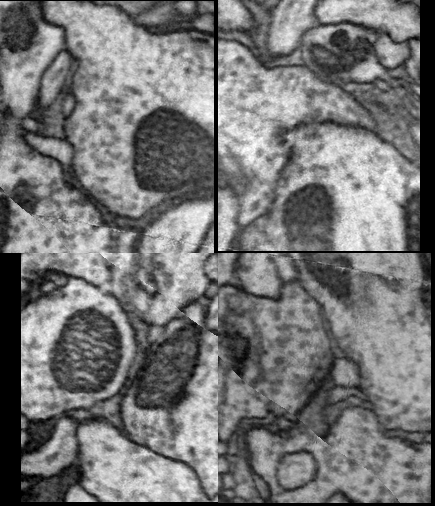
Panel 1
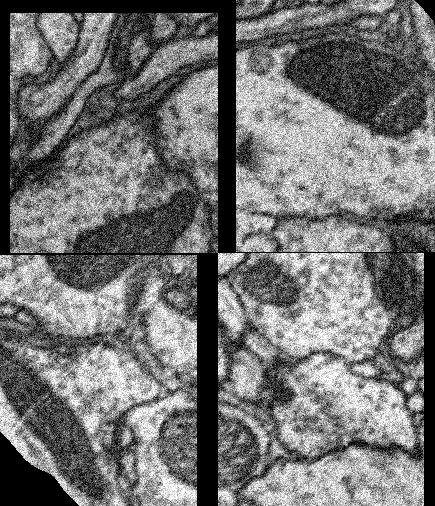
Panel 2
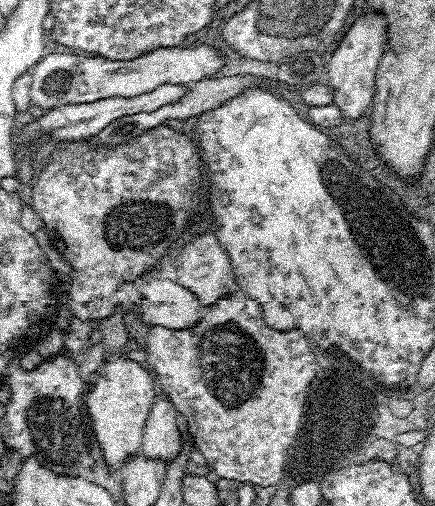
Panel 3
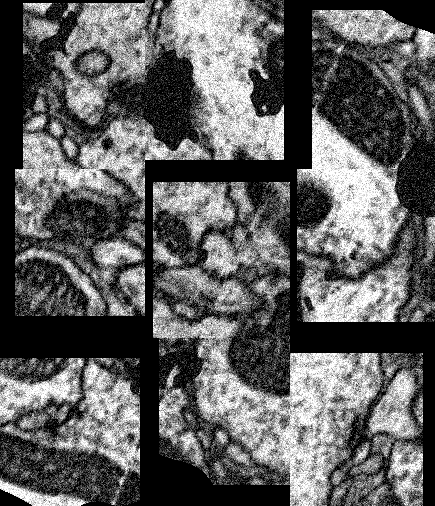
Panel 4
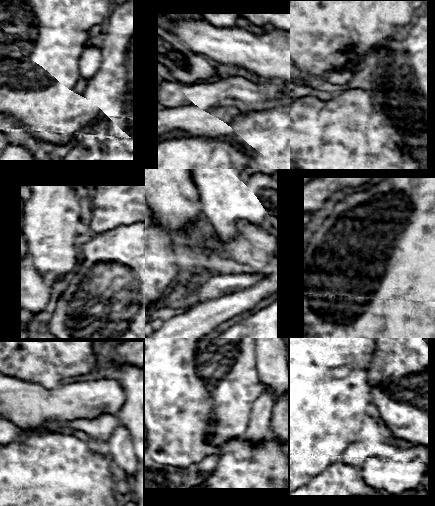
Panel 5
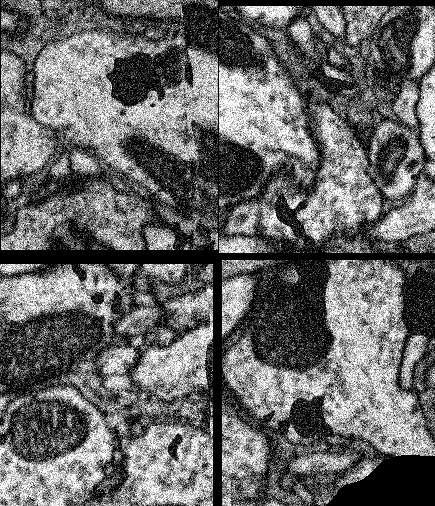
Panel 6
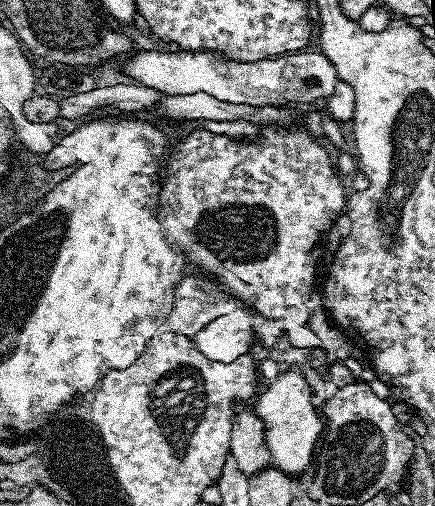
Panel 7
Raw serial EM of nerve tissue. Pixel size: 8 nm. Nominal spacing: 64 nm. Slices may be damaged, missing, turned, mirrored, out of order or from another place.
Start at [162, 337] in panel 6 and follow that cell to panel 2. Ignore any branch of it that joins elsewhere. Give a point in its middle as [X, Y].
[180, 301]

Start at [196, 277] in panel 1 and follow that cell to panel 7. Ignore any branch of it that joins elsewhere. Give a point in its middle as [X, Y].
[293, 427]

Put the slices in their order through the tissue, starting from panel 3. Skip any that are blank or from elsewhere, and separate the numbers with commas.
3, 7, 5, 2, 4, 1, 6

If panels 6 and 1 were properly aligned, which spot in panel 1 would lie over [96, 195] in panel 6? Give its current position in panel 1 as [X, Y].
[310, 357]

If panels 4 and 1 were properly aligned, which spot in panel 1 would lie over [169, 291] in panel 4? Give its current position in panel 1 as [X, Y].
[217, 286]

